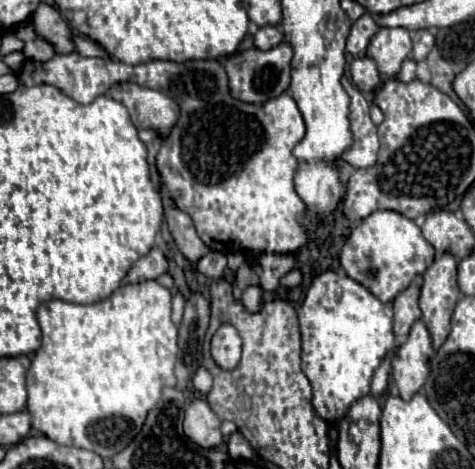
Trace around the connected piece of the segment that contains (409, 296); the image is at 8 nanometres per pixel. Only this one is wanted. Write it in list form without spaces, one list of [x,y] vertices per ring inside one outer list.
[[[417,276],[407,290],[403,290],[395,300],[393,300],[393,332],[395,336],[407,336],[409,328],[415,320],[421,318],[421,310],[417,306],[419,300],[419,290],[421,290],[421,278]]]

